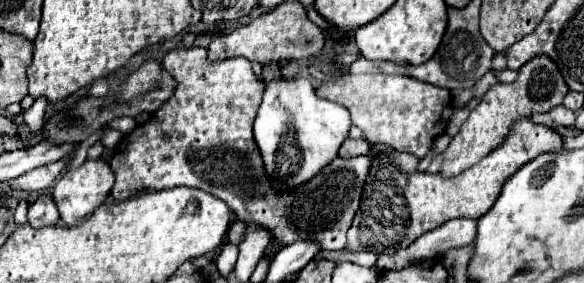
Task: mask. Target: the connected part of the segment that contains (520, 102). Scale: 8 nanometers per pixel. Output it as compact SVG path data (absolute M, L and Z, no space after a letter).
M538 56L530 60L522 70L518 72L518 80L512 84L494 84L484 96L482 102L470 112L466 122L462 124L460 132L452 138L448 148L442 152L442 168L440 176L452 178L458 176L460 172L468 170L476 162L480 162L484 156L488 156L494 148L504 144L506 136L510 134L510 128L520 120L520 118L530 118L534 112L548 112L556 108L564 96L568 94L568 86L558 70L558 66L546 58Z

